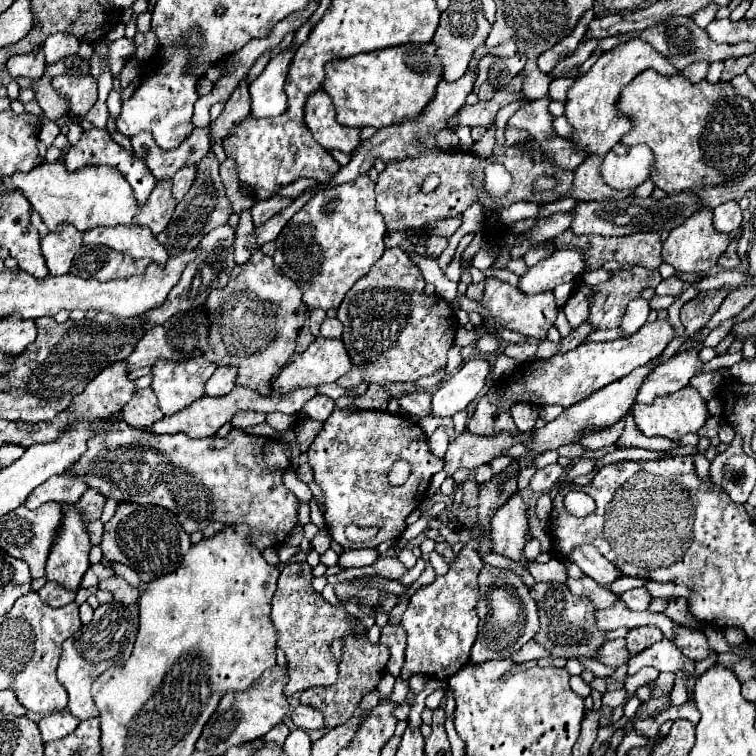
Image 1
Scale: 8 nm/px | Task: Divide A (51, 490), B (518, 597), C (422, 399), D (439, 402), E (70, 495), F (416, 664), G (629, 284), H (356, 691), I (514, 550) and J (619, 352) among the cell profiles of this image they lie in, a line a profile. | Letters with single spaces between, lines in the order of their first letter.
A E
B
C
D
F
G
H
I
J

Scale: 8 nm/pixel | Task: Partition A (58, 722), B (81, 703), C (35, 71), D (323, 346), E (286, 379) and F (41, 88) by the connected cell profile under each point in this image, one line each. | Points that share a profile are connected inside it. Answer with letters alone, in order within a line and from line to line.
A
B
C
D E
F

